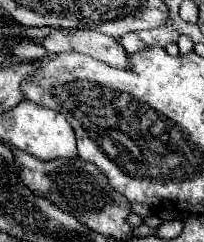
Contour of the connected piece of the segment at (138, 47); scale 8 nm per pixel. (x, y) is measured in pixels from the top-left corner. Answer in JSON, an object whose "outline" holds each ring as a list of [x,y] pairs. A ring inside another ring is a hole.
{"outline":[[[129,33],[129,35],[123,35],[119,39],[119,43],[129,51],[129,53],[137,53],[137,51],[143,51],[145,47],[149,47],[145,41],[141,41],[135,33]]]}

